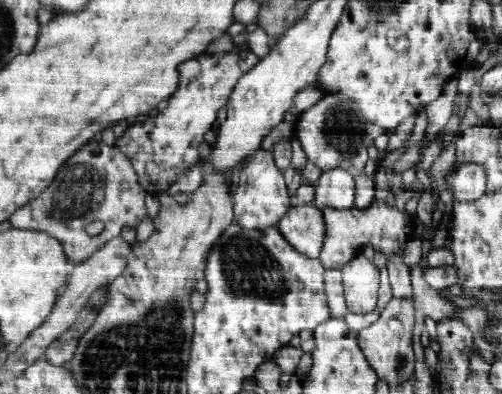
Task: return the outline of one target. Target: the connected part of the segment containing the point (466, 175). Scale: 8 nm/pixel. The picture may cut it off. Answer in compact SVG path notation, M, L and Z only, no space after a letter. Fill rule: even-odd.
M468 162L467 164L462 164L456 173L450 171L448 183L452 195L461 200L472 201L484 195L486 172L484 172L484 168L480 167L480 164Z

